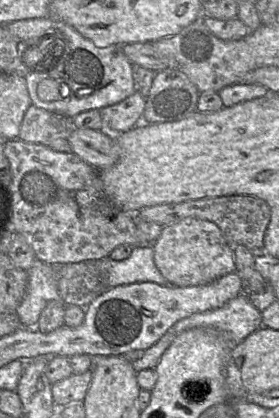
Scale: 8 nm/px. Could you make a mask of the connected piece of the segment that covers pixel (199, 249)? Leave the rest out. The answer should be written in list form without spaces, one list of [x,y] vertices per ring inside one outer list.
[[[187,218],[162,227],[152,248],[155,265],[169,284],[178,287],[205,285],[235,271],[233,253],[213,222]]]

